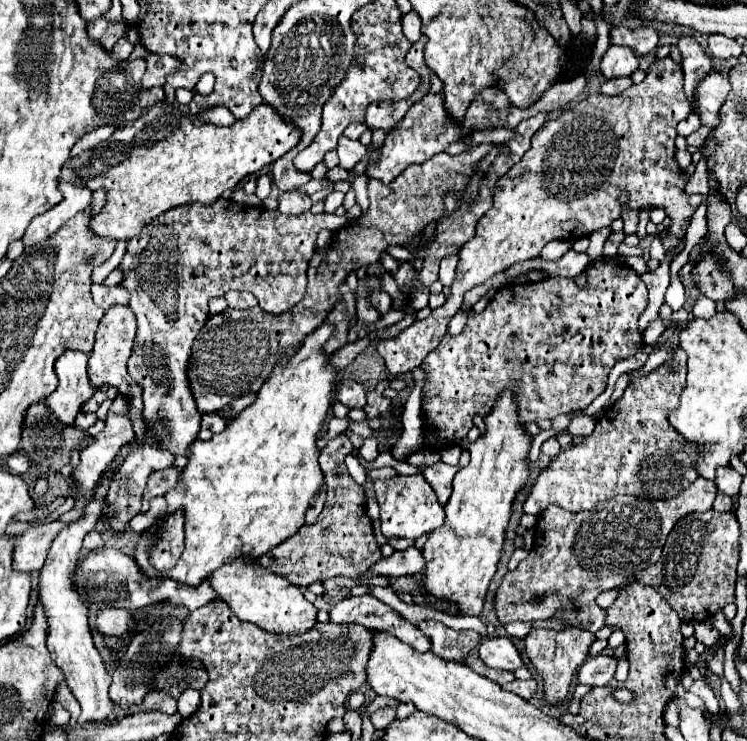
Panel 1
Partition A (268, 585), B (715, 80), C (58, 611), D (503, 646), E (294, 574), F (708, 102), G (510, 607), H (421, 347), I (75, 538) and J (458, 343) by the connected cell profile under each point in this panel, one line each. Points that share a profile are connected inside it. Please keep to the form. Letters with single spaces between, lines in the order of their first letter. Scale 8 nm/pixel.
A
B F
C I
D
E
G
H
J

